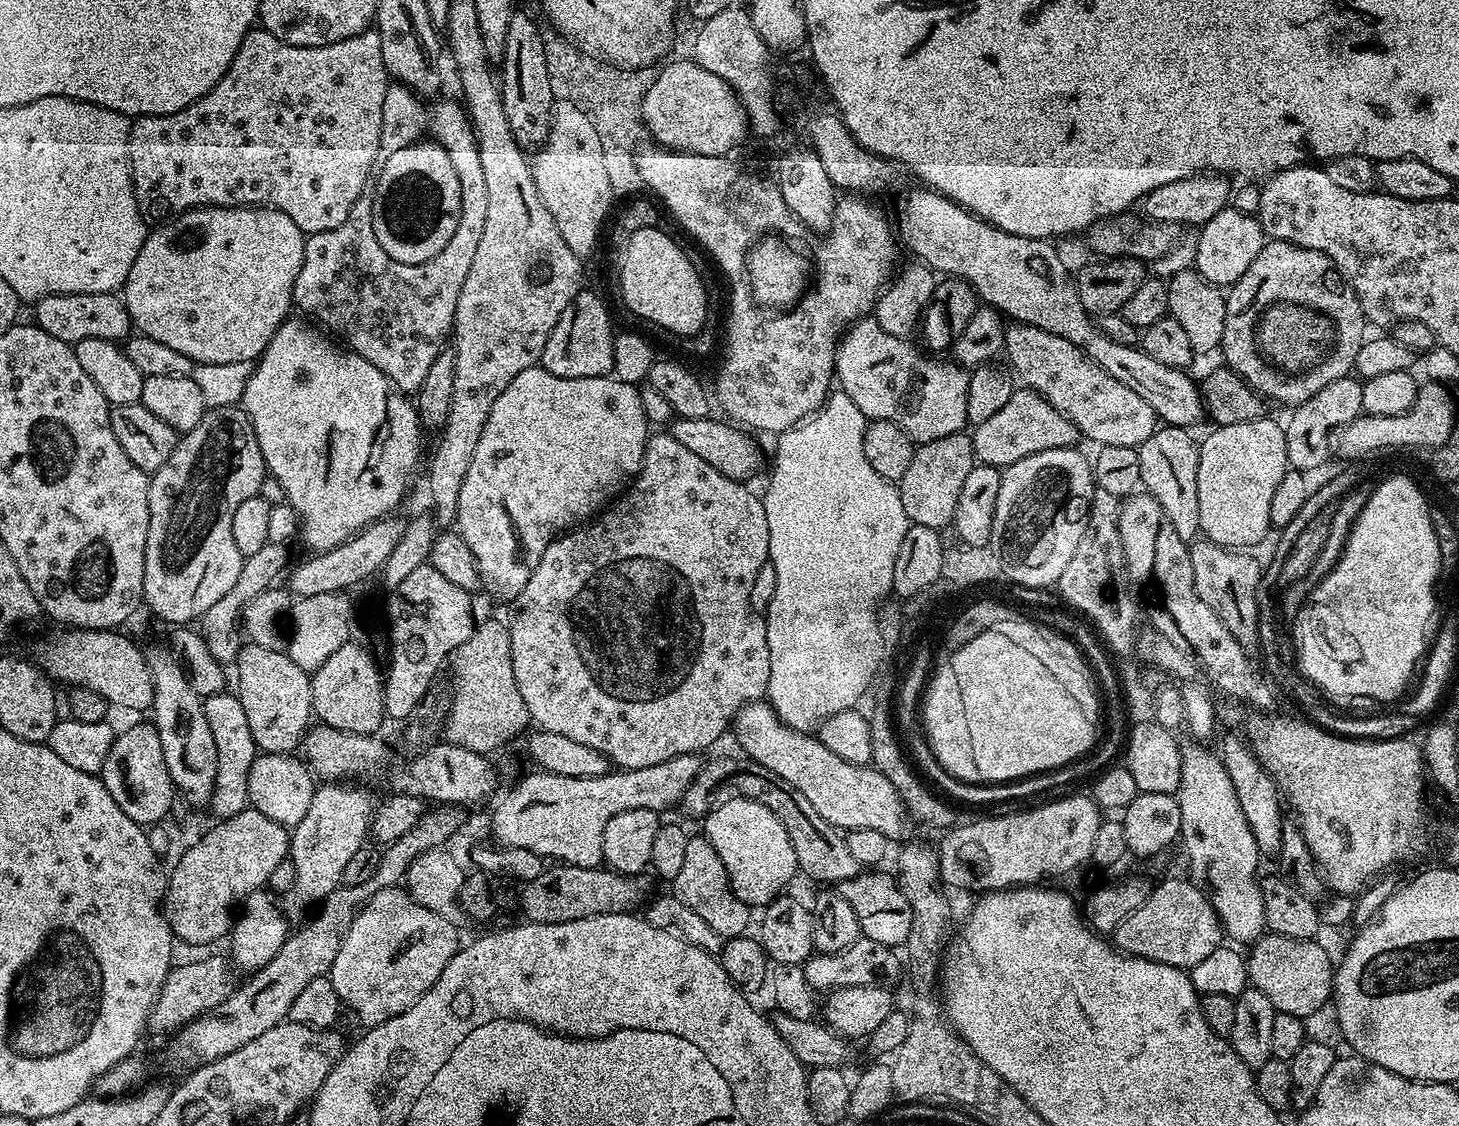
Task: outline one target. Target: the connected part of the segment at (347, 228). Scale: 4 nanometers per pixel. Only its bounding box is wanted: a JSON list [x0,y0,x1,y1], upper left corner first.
[292,82,486,394]

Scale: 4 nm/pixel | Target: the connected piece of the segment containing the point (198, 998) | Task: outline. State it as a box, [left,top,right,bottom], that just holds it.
[148,956,238,1033]

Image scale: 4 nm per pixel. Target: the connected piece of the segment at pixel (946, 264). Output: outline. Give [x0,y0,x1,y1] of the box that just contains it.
[894,186,1206,430]

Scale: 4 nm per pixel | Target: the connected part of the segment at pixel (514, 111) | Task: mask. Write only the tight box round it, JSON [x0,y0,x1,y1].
[499,11,554,150]

